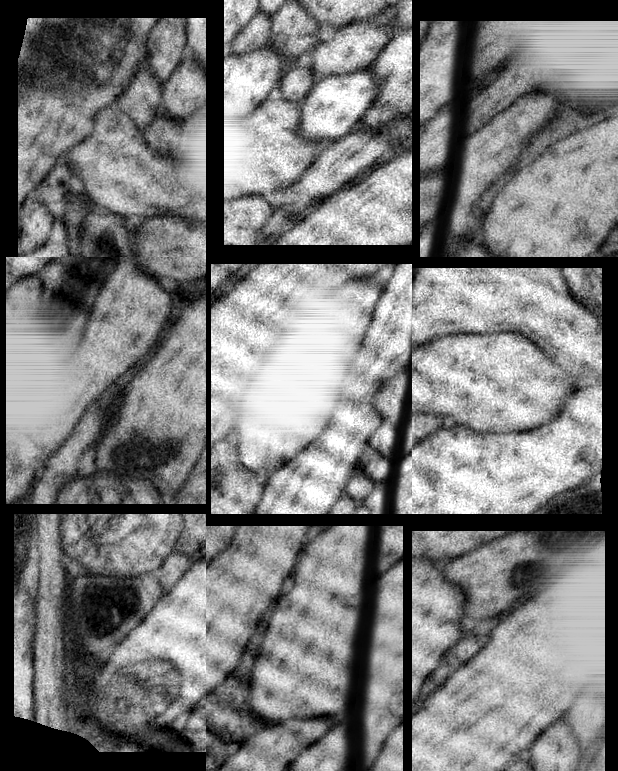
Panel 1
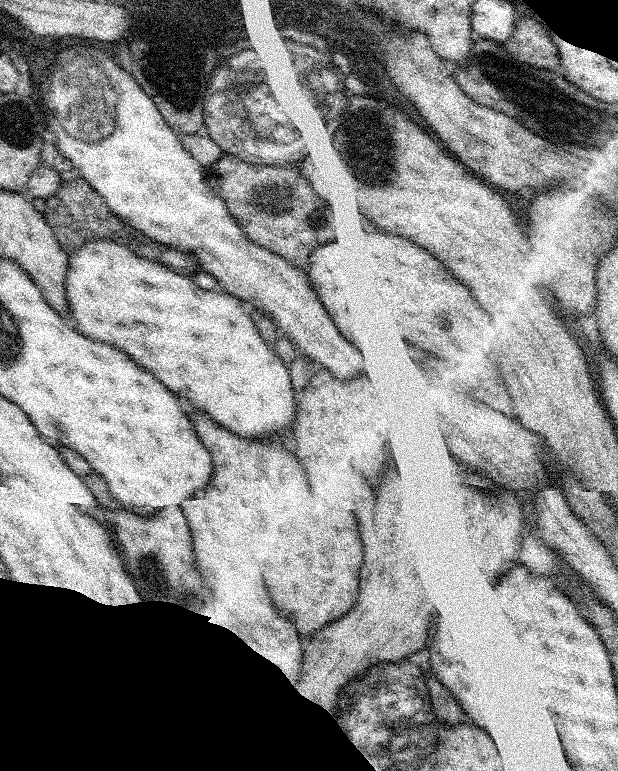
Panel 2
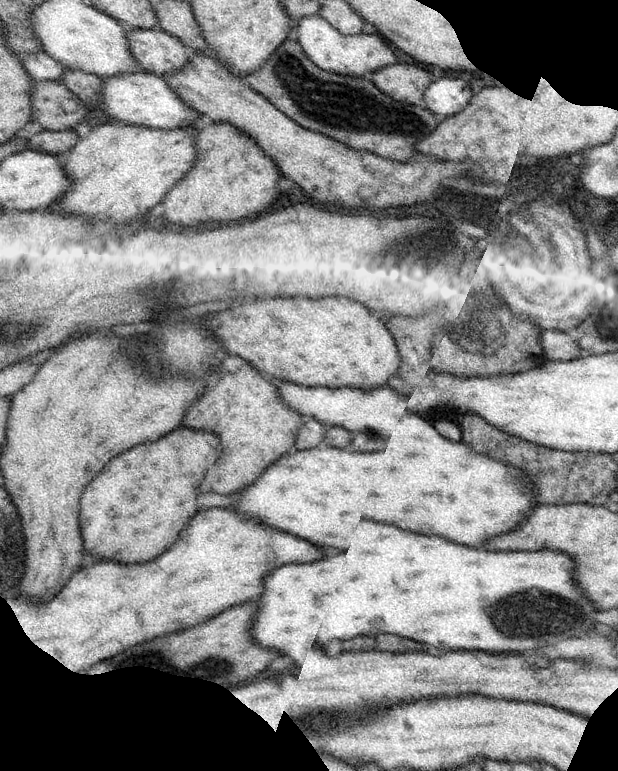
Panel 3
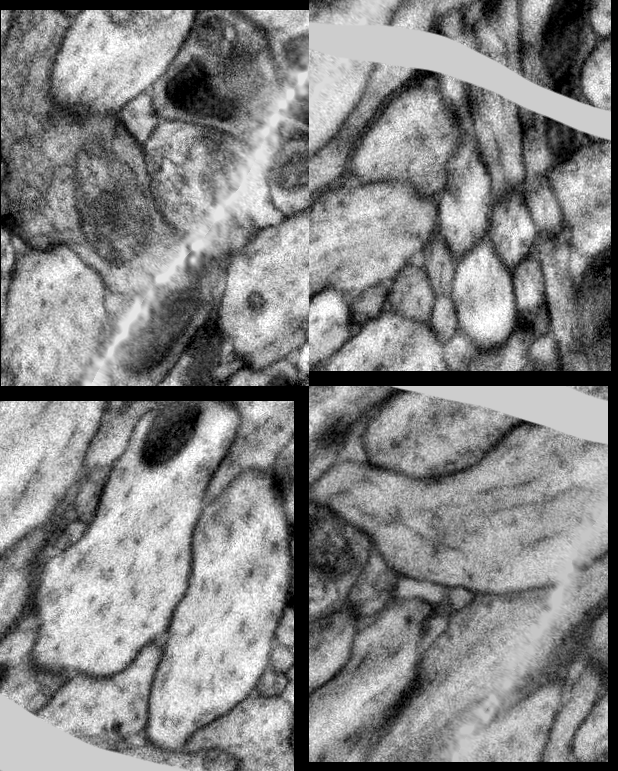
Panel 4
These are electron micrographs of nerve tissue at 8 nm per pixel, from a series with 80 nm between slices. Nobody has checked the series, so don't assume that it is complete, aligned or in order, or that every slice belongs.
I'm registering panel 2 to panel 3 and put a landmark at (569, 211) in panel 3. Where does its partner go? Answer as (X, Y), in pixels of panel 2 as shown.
(305, 30)

